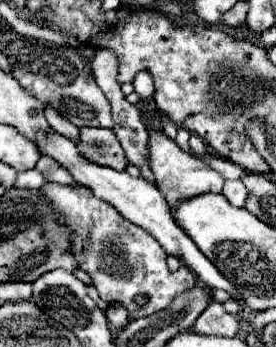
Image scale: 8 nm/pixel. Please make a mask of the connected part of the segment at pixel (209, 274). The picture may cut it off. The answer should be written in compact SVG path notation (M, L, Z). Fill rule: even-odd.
M36 132L36 140L38 140L38 148L42 150L42 154L54 158L56 162L60 162L68 172L70 176L78 182L78 184L84 184L88 186L94 196L98 196L100 200L106 200L110 206L114 206L126 220L130 220L132 224L138 224L140 228L146 228L156 240L160 240L162 248L172 254L172 256L178 256L182 260L184 266L188 266L200 282L204 282L208 288L220 288L220 290L226 290L234 296L238 296L238 292L234 292L232 284L216 270L216 266L200 252L200 248L192 242L192 238L174 222L172 218L172 212L170 212L170 206L168 202L164 200L164 196L158 192L156 184L150 184L146 182L144 178L132 178L128 172L116 172L108 166L98 166L98 164L92 164L88 158L84 158L72 140L56 134L56 132Z

